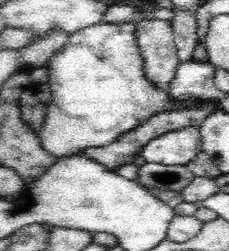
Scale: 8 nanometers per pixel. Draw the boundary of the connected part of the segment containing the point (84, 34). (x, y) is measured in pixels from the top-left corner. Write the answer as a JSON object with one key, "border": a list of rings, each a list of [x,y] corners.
{"border":[[[139,21],[135,23],[98,23],[77,33],[73,33],[68,37],[68,41],[65,42],[63,47],[49,59],[45,69],[48,75],[49,89],[51,90],[52,100],[51,104],[47,107],[47,115],[45,117],[45,123],[43,123],[43,129],[39,131],[38,139],[40,140],[42,149],[47,151],[51,156],[59,159],[66,156],[71,156],[74,154],[80,154],[81,151],[85,150],[87,147],[105,147],[109,143],[115,143],[123,133],[127,131],[133,131],[135,127],[141,127],[141,123],[149,117],[153,117],[155,113],[163,113],[163,111],[170,111],[172,108],[176,107],[176,101],[171,101],[169,95],[164,91],[161,91],[152,81],[149,81],[145,77],[145,70],[143,69],[143,58],[141,57],[141,52],[139,51],[136,38],[136,25]]]}

